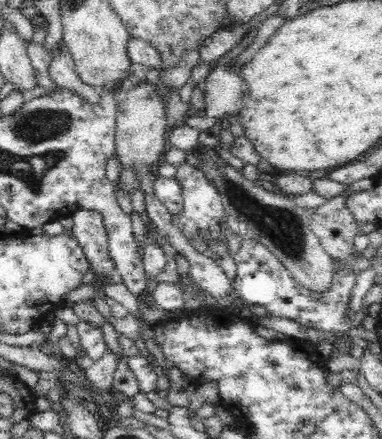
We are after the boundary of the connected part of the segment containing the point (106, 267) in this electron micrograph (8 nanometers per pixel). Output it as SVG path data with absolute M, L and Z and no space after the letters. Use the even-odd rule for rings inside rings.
M80 210L72 215L72 219L73 237L83 248L89 268L111 277L116 273L116 265L109 253L108 235L102 216L94 210Z

